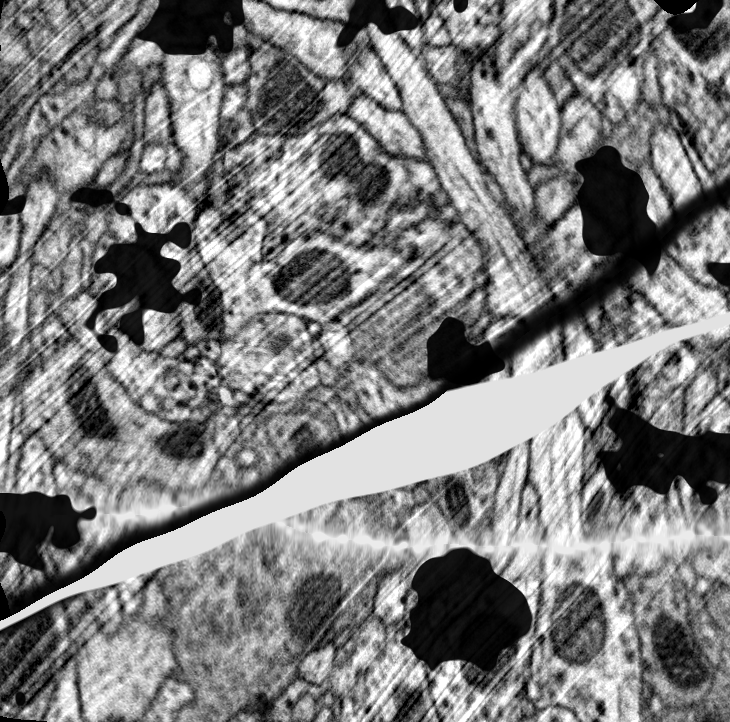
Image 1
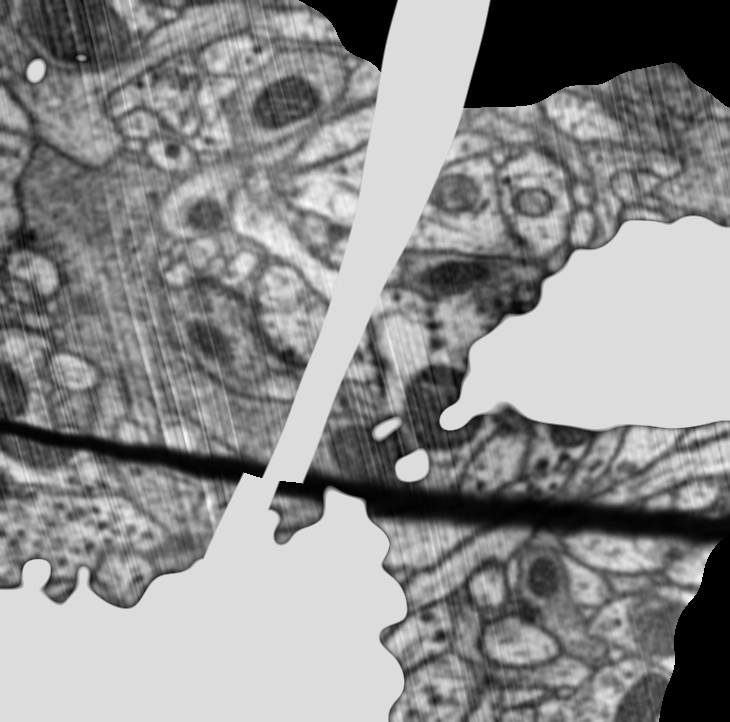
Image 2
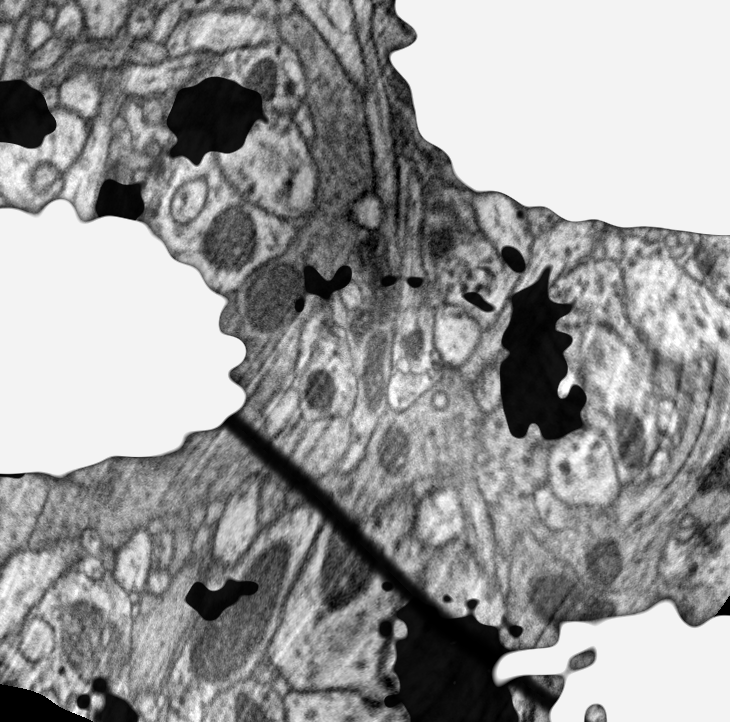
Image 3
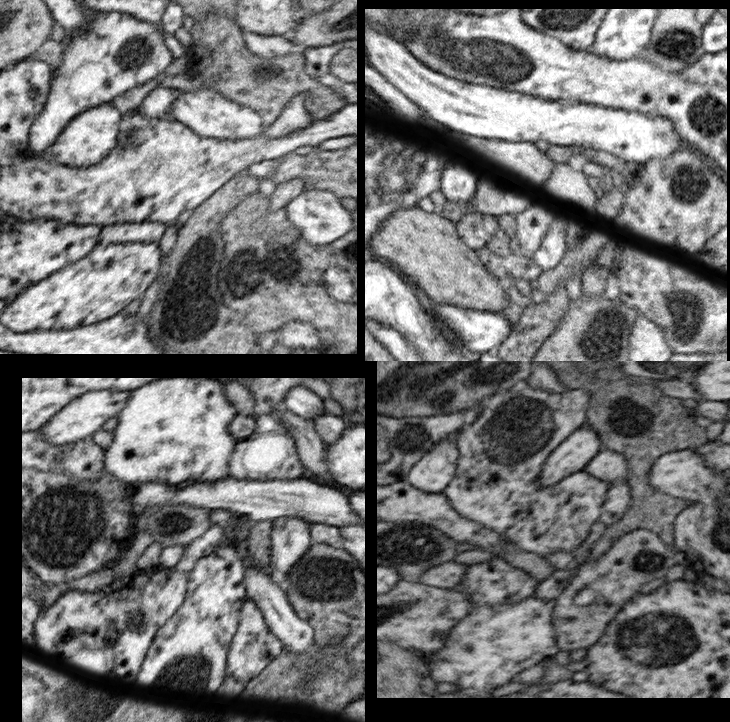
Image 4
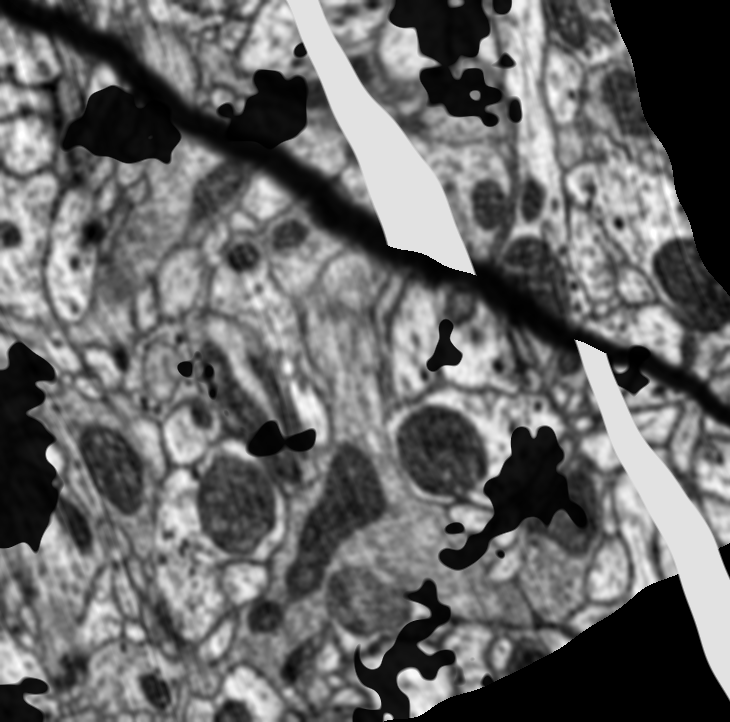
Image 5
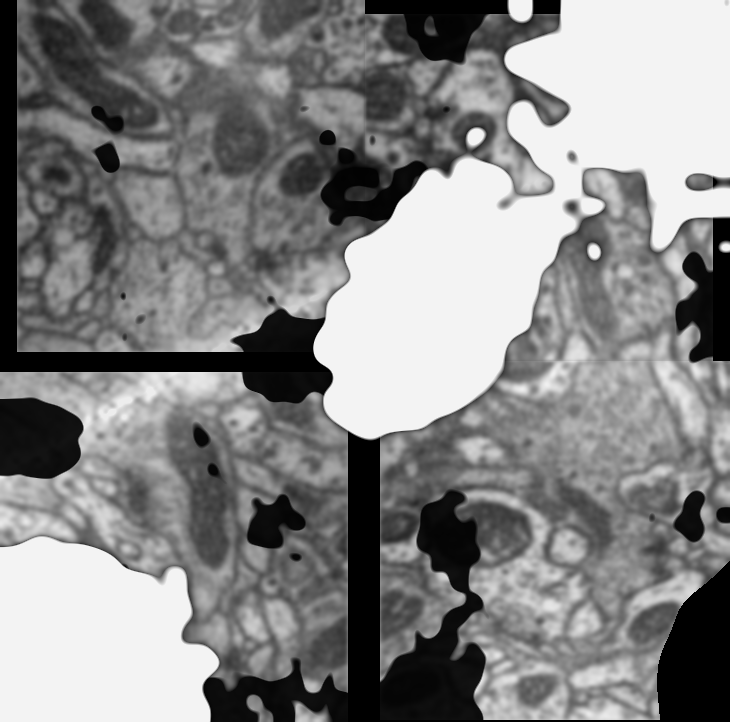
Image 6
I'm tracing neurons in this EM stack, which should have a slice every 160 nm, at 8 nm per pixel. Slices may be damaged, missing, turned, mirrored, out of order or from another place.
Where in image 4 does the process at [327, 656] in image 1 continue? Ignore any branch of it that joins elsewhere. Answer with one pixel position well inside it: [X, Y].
[460, 182]

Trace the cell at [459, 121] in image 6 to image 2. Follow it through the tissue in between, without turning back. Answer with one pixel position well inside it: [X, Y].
[539, 236]

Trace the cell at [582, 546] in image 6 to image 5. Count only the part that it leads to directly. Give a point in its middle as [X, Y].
[243, 583]

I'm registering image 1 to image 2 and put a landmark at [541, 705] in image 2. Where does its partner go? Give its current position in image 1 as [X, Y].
[702, 154]

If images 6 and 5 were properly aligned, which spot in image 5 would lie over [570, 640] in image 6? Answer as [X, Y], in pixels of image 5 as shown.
[192, 674]

